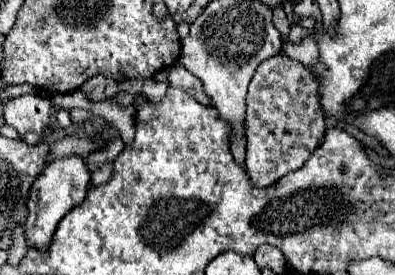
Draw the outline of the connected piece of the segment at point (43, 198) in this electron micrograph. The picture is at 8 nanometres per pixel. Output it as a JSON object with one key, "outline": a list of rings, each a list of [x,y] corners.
{"outline":[[[72,153],[68,157],[46,163],[46,167],[42,169],[42,173],[38,175],[38,179],[32,185],[32,189],[36,189],[38,201],[36,201],[36,207],[30,209],[28,219],[26,219],[26,237],[32,241],[34,247],[46,249],[50,245],[50,239],[54,235],[58,221],[68,211],[72,211],[76,205],[80,205],[84,201],[88,185],[90,185],[90,171],[88,171],[86,159],[80,157],[78,153]]]}

